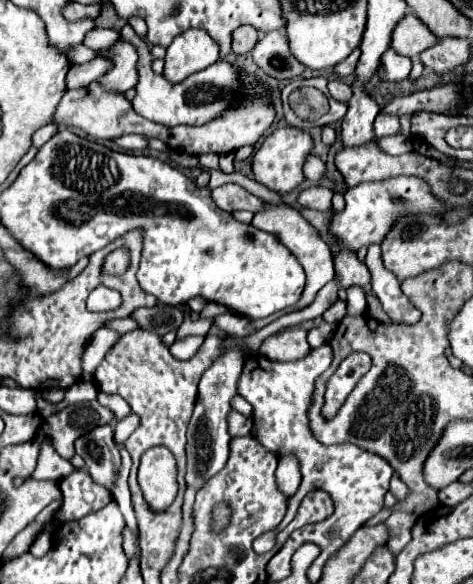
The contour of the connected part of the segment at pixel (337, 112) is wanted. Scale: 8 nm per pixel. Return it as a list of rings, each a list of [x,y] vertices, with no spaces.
[[[328,95],[328,101],[330,101],[330,111],[324,117],[320,117],[318,121],[314,121],[312,125],[330,125],[334,121],[340,121],[346,115],[346,105],[344,103],[334,101],[330,95]]]

